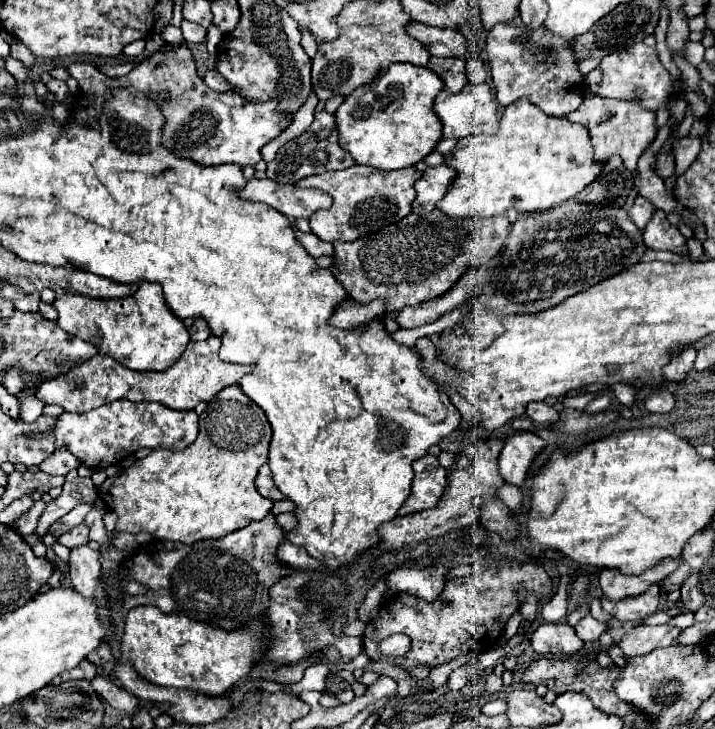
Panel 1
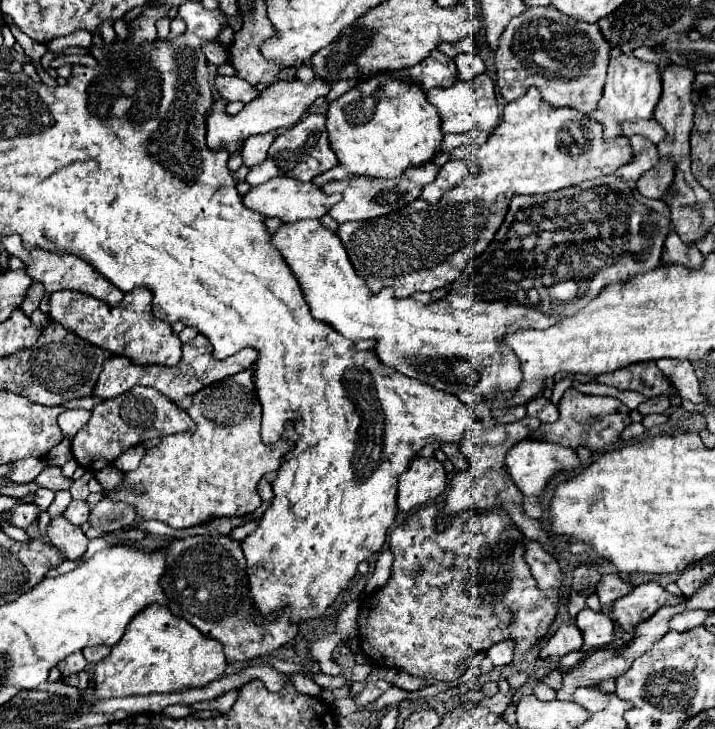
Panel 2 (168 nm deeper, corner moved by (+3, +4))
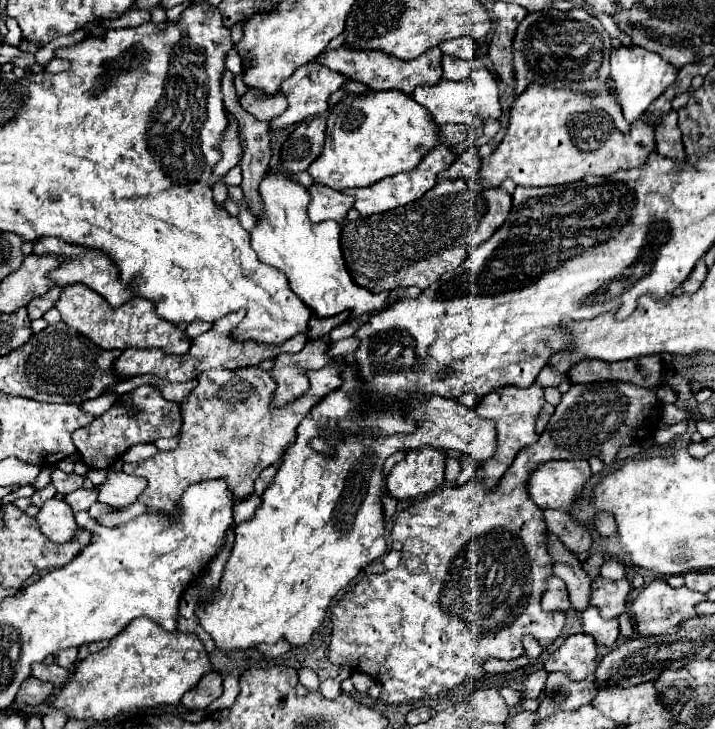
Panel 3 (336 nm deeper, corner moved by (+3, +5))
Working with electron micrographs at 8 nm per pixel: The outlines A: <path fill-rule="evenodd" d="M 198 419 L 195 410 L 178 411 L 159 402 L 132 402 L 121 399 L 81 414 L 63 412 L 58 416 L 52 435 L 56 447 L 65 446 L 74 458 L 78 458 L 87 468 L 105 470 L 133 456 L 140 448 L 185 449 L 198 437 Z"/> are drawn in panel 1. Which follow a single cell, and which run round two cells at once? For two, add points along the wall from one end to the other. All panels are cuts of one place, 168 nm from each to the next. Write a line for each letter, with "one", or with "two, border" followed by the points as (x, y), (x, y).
A: one

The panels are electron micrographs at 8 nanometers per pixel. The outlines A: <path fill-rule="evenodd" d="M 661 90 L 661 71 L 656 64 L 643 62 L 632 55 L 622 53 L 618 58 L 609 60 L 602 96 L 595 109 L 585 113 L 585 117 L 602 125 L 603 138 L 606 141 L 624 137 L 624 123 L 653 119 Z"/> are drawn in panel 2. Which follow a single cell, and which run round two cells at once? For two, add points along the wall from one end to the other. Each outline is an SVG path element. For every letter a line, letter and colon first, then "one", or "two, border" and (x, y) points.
A: one

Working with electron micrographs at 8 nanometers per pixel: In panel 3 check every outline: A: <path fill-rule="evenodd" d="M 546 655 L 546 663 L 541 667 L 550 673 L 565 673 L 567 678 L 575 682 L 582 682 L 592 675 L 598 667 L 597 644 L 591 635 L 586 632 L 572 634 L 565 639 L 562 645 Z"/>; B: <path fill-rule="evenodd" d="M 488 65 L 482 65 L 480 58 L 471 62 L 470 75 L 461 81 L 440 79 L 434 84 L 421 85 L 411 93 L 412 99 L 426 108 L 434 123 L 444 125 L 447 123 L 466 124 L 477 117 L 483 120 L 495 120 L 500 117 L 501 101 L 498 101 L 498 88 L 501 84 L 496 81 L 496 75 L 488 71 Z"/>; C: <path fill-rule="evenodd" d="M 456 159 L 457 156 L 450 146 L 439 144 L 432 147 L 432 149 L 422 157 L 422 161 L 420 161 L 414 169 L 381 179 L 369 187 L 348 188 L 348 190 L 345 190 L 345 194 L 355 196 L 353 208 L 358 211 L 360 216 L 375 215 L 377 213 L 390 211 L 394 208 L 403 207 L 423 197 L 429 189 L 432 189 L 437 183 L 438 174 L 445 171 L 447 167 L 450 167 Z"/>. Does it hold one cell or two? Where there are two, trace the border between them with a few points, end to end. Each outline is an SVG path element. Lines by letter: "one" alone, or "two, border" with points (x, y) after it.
A: one
B: one
C: one

